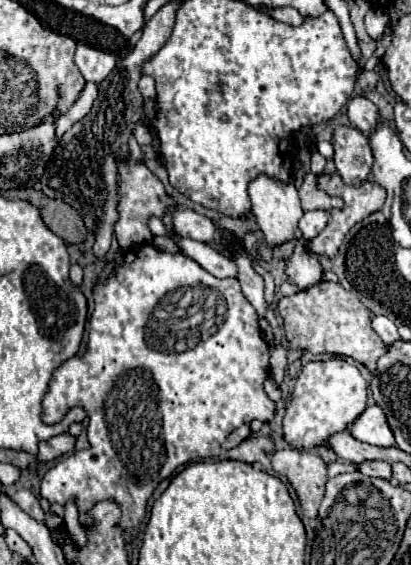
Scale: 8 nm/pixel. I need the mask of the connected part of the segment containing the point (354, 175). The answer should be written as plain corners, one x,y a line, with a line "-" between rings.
337,126
333,134
333,148
335,164
333,160
327,160
325,172
333,174
337,166
337,174
347,186
363,184
373,166
369,138
351,126

